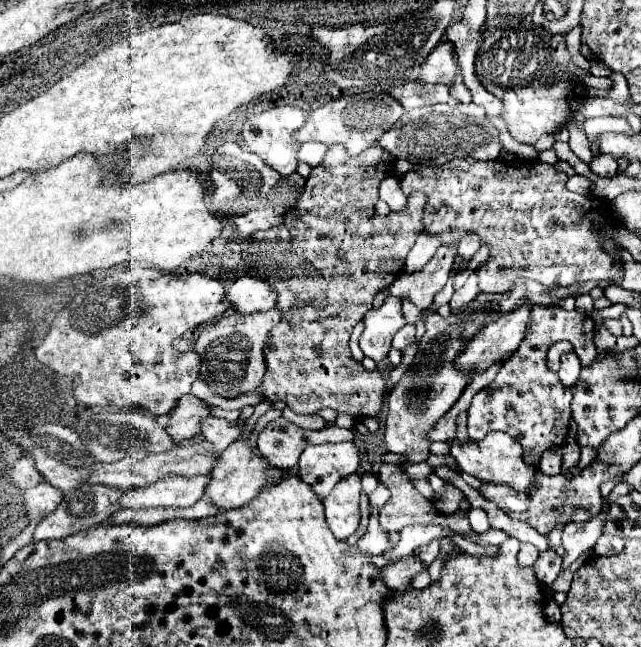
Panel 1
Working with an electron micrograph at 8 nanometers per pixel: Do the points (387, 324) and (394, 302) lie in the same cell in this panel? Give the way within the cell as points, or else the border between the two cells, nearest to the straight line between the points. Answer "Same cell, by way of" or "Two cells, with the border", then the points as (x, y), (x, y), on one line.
Same cell, by way of (394, 322)

